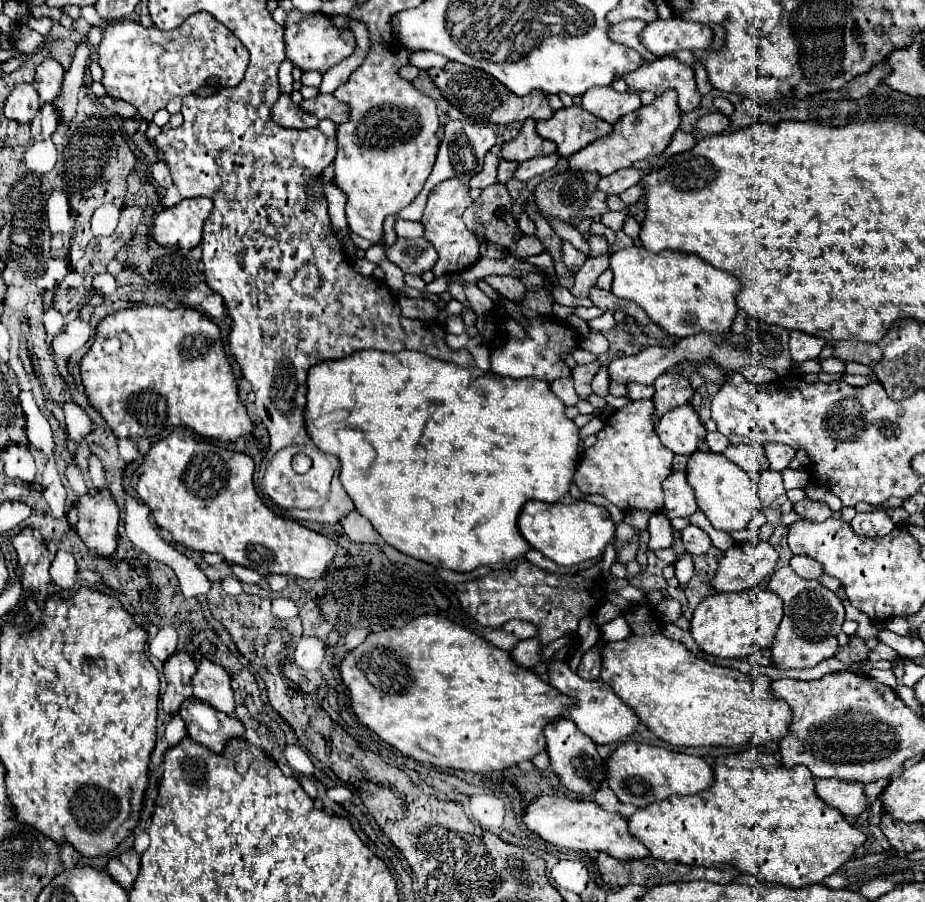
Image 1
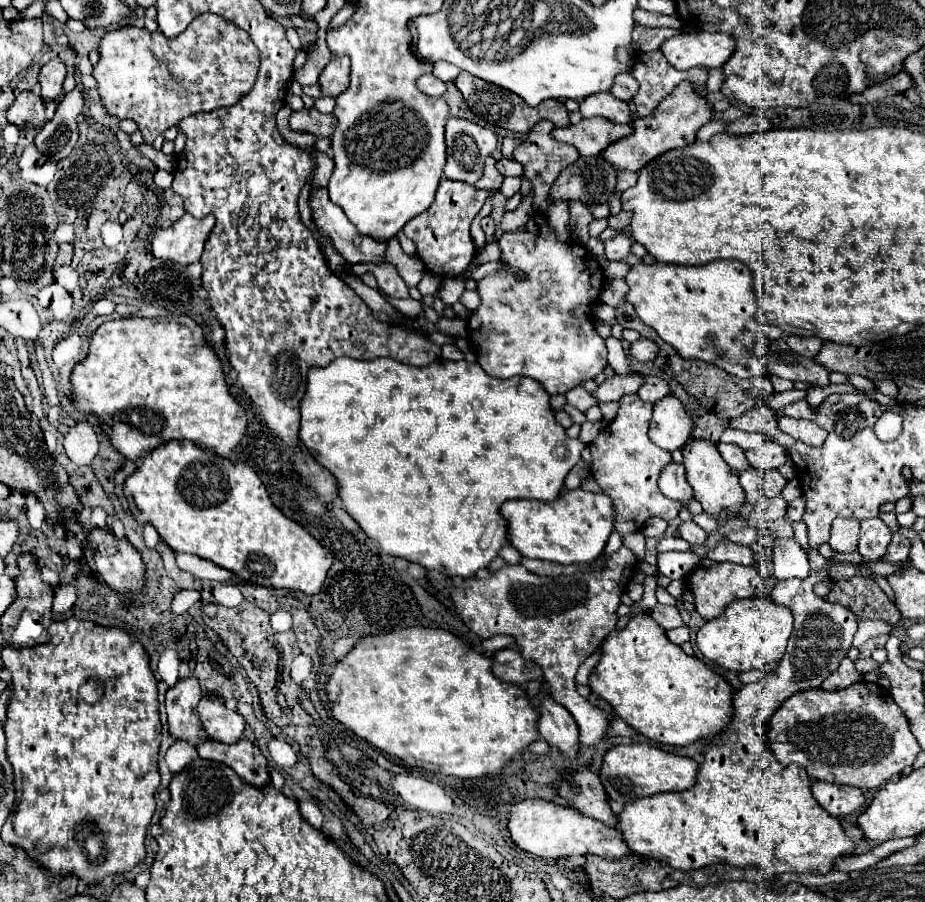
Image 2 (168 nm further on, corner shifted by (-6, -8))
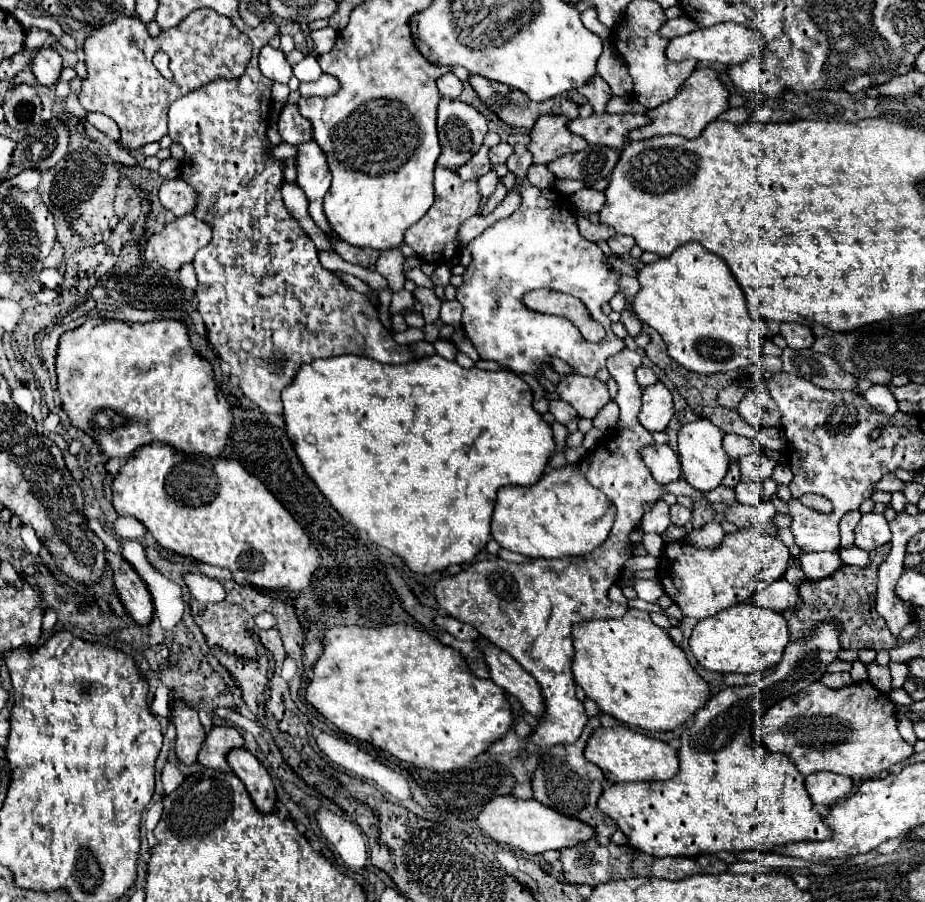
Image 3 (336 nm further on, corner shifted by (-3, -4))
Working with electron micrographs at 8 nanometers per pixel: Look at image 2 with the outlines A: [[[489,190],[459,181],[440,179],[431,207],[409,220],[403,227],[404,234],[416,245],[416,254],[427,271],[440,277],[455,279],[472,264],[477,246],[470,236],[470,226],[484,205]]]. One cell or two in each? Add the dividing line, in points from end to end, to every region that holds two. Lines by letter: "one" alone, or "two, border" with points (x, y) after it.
A: one

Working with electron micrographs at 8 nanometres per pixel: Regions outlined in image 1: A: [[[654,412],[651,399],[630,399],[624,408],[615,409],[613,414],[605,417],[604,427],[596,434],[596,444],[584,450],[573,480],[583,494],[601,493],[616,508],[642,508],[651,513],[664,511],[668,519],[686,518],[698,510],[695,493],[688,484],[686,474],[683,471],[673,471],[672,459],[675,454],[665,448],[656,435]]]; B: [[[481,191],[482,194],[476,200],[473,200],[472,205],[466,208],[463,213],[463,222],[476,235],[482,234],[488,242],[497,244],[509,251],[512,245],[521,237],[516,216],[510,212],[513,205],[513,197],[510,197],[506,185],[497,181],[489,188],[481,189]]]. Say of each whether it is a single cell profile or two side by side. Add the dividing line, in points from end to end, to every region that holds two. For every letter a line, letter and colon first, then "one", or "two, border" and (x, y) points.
A: two, border (672, 470), (661, 482), (663, 510)
B: one

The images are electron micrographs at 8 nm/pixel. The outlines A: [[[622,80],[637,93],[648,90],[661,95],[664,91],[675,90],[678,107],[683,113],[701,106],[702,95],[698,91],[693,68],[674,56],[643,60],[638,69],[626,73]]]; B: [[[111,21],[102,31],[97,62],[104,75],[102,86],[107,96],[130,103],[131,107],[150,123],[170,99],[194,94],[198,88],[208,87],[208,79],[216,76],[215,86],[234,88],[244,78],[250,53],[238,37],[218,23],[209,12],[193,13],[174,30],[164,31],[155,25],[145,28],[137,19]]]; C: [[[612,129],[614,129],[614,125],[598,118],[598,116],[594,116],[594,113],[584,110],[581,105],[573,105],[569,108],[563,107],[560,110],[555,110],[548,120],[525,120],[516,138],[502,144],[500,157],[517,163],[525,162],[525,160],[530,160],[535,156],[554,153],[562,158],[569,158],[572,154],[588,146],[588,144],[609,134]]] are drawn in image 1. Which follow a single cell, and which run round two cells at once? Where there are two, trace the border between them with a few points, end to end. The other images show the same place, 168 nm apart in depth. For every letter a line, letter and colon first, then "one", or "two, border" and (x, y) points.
A: one
B: one
C: two, border (537, 121), (534, 126), (535, 130), (542, 137), (552, 141), (556, 146), (557, 152)

